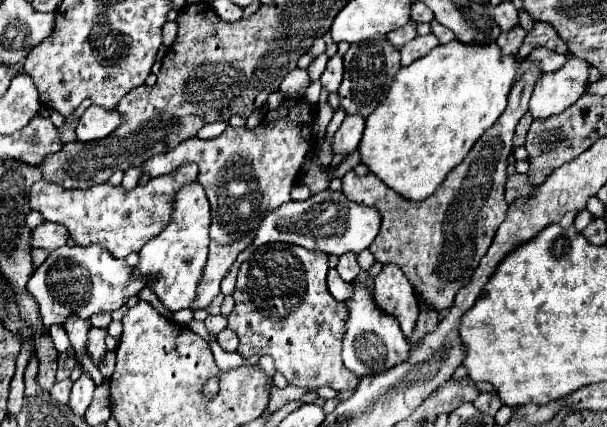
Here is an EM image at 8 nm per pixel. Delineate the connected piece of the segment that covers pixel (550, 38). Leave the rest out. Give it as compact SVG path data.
M537 21L537 23L535 23L535 29L533 29L531 33L527 33L525 43L521 45L521 51L519 51L517 59L523 61L523 59L525 59L533 49L537 49L537 47L547 47L547 49L559 51L559 53L563 53L563 55L567 53L567 45L565 45L565 41L557 35L557 31L555 31L551 25L541 23L541 21Z

